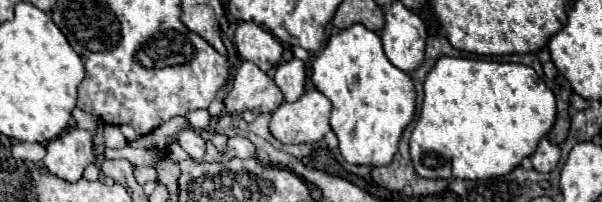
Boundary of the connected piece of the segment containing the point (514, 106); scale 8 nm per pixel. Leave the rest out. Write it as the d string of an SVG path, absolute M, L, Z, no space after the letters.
M440 57L436 61L436 65L432 67L432 71L428 73L426 83L424 83L422 111L420 111L420 117L418 117L416 127L412 131L412 137L410 137L412 163L414 163L416 173L420 177L428 177L428 179L488 179L488 177L508 175L512 169L516 169L520 165L520 161L524 157L530 157L536 151L538 143L554 127L554 121L556 121L556 99L554 99L554 93L546 87L546 83L536 75L536 71L532 67L526 67L526 65L520 65L520 63L496 63L496 61L464 59L464 57Z

